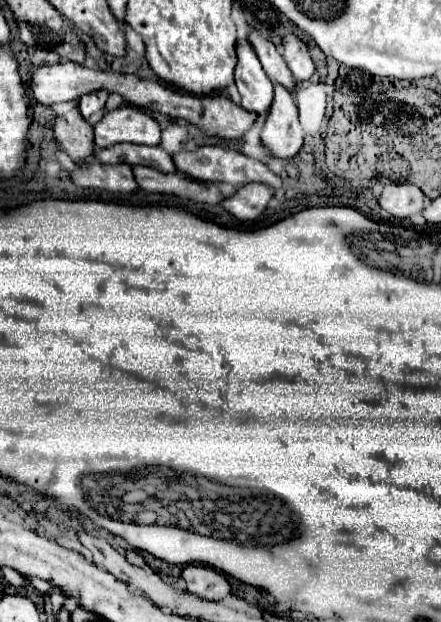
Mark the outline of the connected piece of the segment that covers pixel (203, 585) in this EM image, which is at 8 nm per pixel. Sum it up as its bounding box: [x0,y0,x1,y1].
[183,565,231,601]

